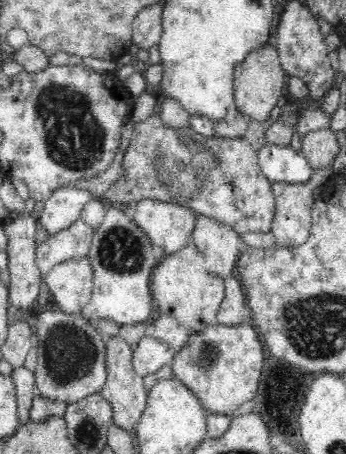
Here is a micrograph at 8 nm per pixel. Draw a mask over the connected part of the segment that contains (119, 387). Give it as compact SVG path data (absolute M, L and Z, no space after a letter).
M118 334L107 338L105 348L107 378L102 385L100 394L112 406L113 423L130 431L147 406L143 378L140 375L136 375L134 371L132 365L133 352L124 338L120 338Z

